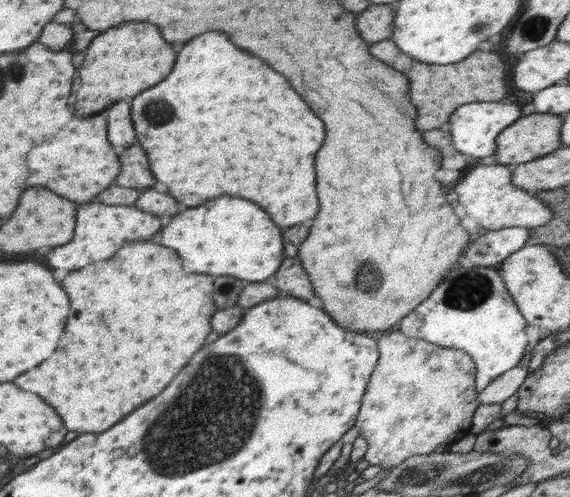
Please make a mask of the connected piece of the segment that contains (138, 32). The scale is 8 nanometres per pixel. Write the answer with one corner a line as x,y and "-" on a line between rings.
128,22
122,26
114,26
96,36
94,42
84,53
84,60
79,68
80,74
78,74
82,80
82,86
76,94
78,100
74,104
76,110
82,112
82,116
92,116
92,114
110,108
118,101
131,100
142,90
162,82
170,74
170,70
174,68
174,62
176,62
176,50
172,50
172,46
168,42
164,42
158,26
154,26
150,22

